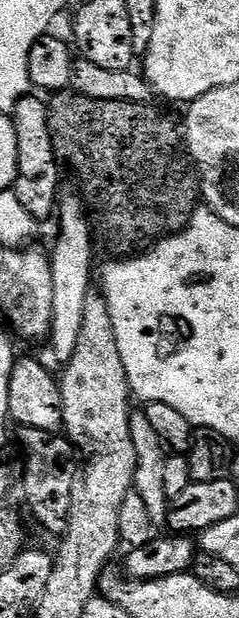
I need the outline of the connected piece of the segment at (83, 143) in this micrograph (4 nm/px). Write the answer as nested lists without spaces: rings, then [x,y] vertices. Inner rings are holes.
[[[67,89],[55,91],[48,99],[48,129],[52,133],[52,149],[56,153],[59,164],[68,166],[74,170],[76,178],[82,182],[86,190],[85,198],[92,208],[93,214],[102,218],[102,227],[106,230],[106,247],[114,257],[133,257],[145,252],[154,246],[159,239],[165,239],[168,235],[176,235],[188,226],[190,218],[200,206],[200,180],[196,174],[196,168],[192,162],[192,156],[186,146],[184,127],[170,115],[157,111],[150,103],[129,103],[128,101],[96,101],[92,97],[84,97],[79,91]]]

